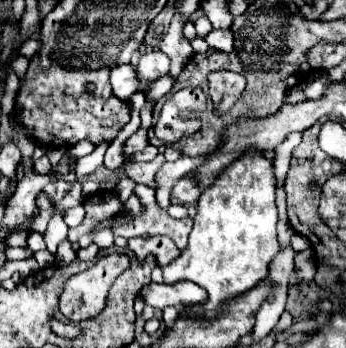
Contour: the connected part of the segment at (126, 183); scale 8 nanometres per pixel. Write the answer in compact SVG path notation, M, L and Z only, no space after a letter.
M125 177L119 181L116 186L116 190L118 190L118 197L120 198L122 204L125 204L126 200L134 192L135 186L136 183L128 177Z

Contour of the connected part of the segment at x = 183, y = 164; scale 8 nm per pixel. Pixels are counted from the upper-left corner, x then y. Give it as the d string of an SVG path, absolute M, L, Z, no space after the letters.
M182 156L182 158L178 158L176 162L164 162L162 164L162 168L158 170L158 174L156 174L156 182L158 182L158 192L156 192L156 198L158 198L158 204L166 210L168 206L166 204L170 204L170 190L172 190L172 186L186 174L186 172L190 172L190 168L196 168L196 166L200 166L204 160L206 160L208 156L198 156L198 158L186 158L186 156Z

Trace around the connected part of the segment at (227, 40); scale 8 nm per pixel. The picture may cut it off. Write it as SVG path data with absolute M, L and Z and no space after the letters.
M228 28L228 30L212 30L208 36L206 36L206 42L216 48L216 50L222 50L222 52L232 52L234 48L234 32Z

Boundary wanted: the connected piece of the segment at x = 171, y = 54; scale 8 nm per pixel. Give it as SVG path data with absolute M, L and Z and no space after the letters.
M174 16L172 22L170 22L170 28L168 32L164 34L162 42L160 42L160 50L170 58L170 76L178 78L178 74L182 72L184 64L192 58L194 50L190 46L190 42L184 38L182 30L184 30L184 24L192 22L190 16Z

